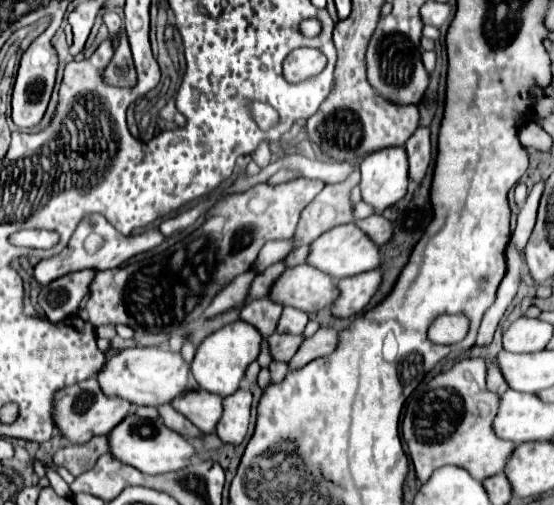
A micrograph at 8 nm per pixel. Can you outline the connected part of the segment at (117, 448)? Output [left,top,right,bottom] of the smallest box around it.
[109,414,195,474]

